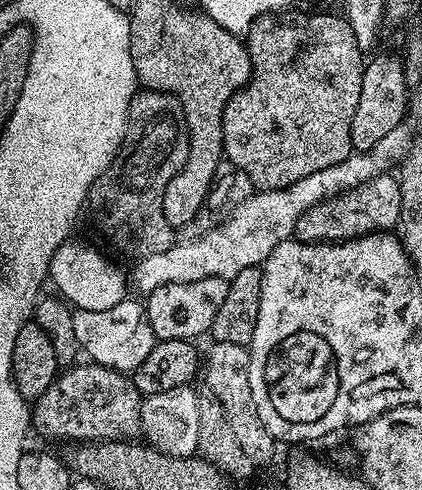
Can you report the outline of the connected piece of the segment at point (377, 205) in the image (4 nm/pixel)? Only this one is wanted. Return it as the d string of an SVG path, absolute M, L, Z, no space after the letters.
M391 172L380 173L373 181L363 181L335 197L319 201L298 219L295 236L301 241L347 241L365 233L392 231L400 224L402 191Z

